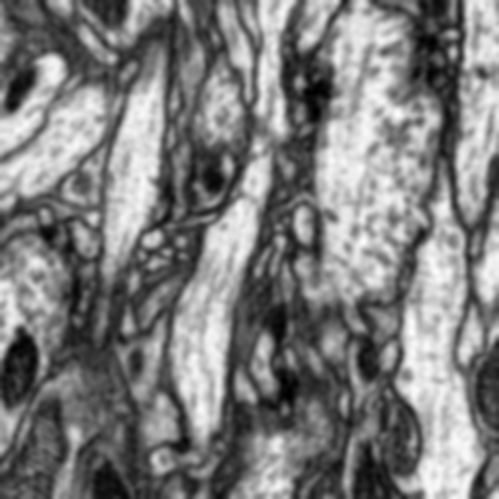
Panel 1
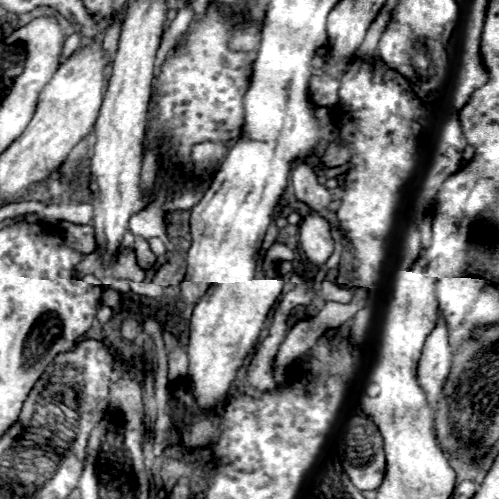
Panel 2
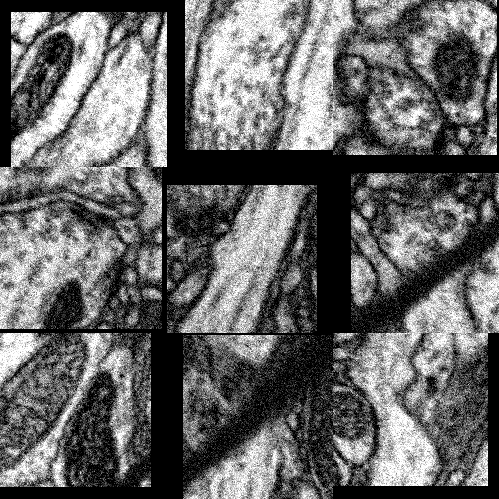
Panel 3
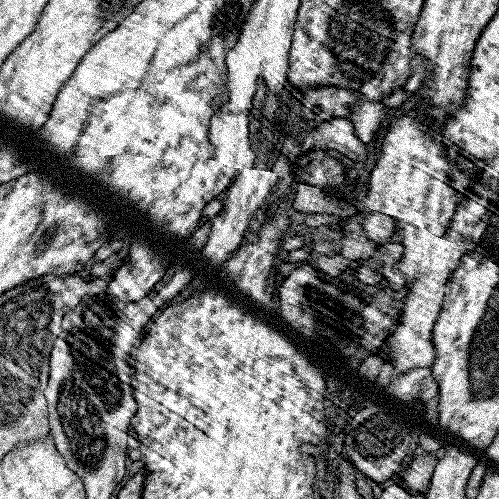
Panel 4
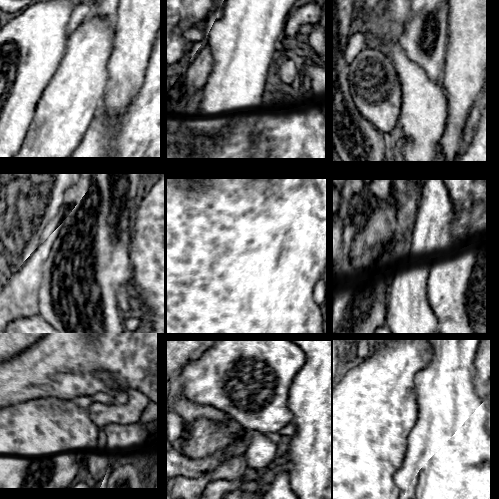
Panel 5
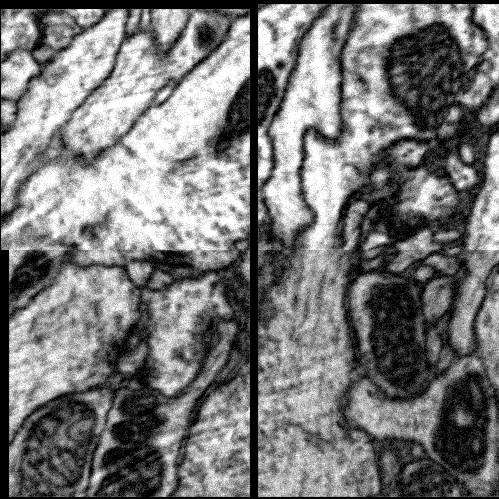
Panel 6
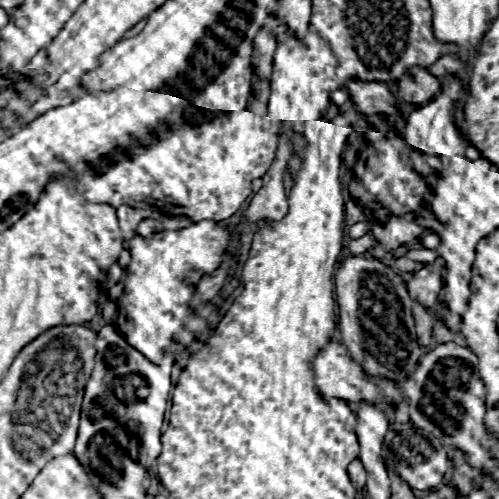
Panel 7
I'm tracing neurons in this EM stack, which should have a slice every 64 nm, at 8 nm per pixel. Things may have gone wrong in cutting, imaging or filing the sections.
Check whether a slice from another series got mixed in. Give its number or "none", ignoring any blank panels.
none

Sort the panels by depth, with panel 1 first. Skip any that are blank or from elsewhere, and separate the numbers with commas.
1, 2, 3, 5, 4, 6, 7

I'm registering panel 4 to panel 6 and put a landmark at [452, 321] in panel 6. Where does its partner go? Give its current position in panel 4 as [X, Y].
[405, 333]

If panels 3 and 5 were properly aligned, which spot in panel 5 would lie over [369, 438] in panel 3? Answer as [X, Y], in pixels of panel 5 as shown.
[391, 100]

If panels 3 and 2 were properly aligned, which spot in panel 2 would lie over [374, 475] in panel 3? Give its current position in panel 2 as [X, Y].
[390, 498]

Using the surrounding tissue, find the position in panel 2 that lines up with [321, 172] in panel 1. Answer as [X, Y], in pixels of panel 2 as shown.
[344, 210]

